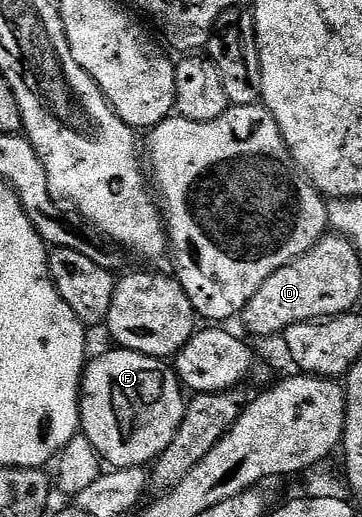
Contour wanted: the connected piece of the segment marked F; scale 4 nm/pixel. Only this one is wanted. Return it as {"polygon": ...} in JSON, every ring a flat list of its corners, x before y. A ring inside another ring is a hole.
{"polygon":[[122,347,113,351,117,352,105,352,88,361,81,377,79,428,91,442,91,446,95,446,97,455,106,465,113,468,141,468,156,460,163,450,167,450,171,438,175,438,185,417,187,396,176,371,170,365,168,368,164,359,129,352]]}

